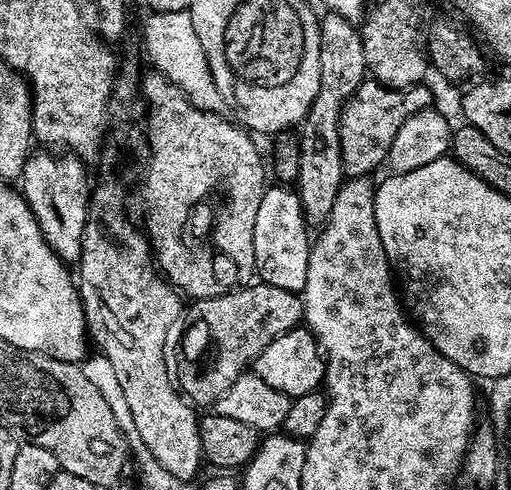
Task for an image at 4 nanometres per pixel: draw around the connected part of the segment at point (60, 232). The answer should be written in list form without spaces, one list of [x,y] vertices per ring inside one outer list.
[[[52,151],[33,152],[24,165],[22,175],[18,178],[19,192],[24,194],[28,212],[36,220],[36,228],[46,239],[47,248],[59,255],[61,262],[79,262],[82,251],[82,235],[88,218],[90,204],[90,184],[88,173],[84,170],[85,162],[75,155],[57,155]]]

